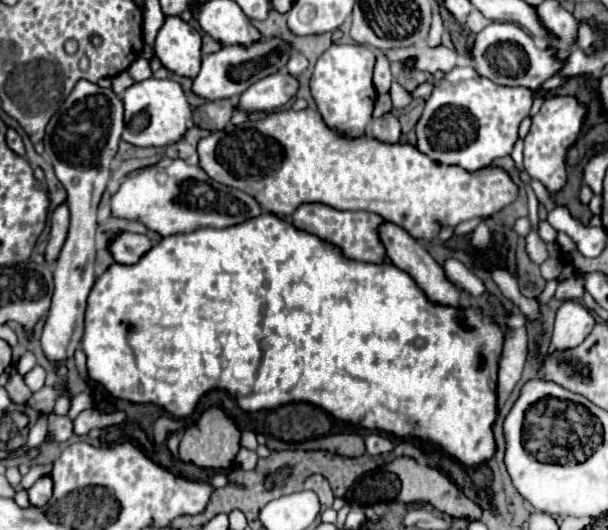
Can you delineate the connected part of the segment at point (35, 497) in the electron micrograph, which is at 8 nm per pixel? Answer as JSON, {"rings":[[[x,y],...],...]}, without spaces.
{"rings":[[[48,475],[40,477],[30,489],[28,489],[28,497],[30,497],[30,505],[32,507],[42,507],[48,503],[48,499],[52,497],[52,479]]]}

